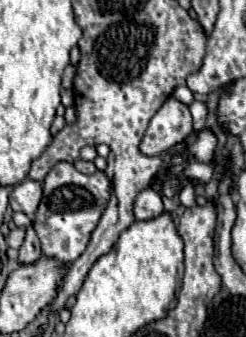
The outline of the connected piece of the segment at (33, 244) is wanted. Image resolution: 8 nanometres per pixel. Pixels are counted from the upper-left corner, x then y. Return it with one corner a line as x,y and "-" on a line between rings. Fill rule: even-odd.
30,224
26,228
26,238
24,238
24,244
20,246
20,256
18,260
20,262
34,262
36,258
40,258
40,242
38,242
38,236
34,234
34,224

